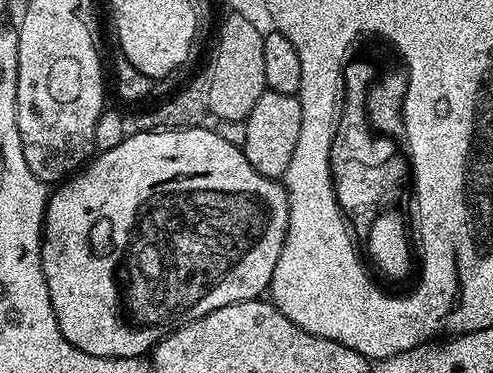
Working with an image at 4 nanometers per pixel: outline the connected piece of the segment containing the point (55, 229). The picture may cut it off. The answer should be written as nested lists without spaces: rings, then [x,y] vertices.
[[[210,127],[129,134],[120,143],[120,147],[98,153],[89,164],[69,179],[63,180],[55,189],[58,190],[55,193],[53,190],[46,202],[46,219],[42,230],[42,270],[64,339],[68,339],[72,347],[88,351],[88,355],[140,357],[149,354],[168,334],[220,307],[261,298],[269,290],[272,271],[276,271],[290,222],[290,200],[285,184],[281,180],[257,173],[241,148],[222,139]]]

